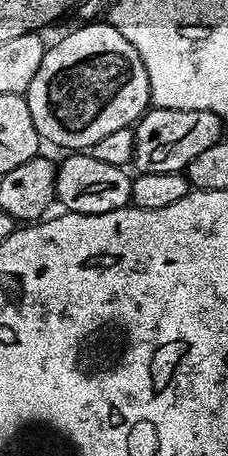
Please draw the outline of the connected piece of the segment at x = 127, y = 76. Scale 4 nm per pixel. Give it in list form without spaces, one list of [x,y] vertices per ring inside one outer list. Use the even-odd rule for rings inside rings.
[[[88,21],[83,25],[76,25],[69,35],[64,35],[56,44],[49,46],[42,57],[42,65],[38,65],[38,73],[34,73],[34,81],[30,81],[30,89],[26,93],[28,100],[28,108],[30,109],[30,117],[34,117],[34,125],[36,132],[40,134],[41,140],[45,144],[53,143],[56,147],[68,147],[73,152],[80,153],[85,149],[91,149],[98,141],[102,141],[102,137],[106,137],[109,133],[115,133],[117,129],[123,127],[132,127],[139,120],[145,111],[149,110],[152,98],[150,97],[150,77],[146,73],[146,65],[142,65],[142,57],[138,57],[138,49],[134,49],[134,45],[130,45],[130,41],[126,41],[126,37],[122,37],[122,33],[118,33],[118,29],[114,29],[112,24],[107,21]]]

